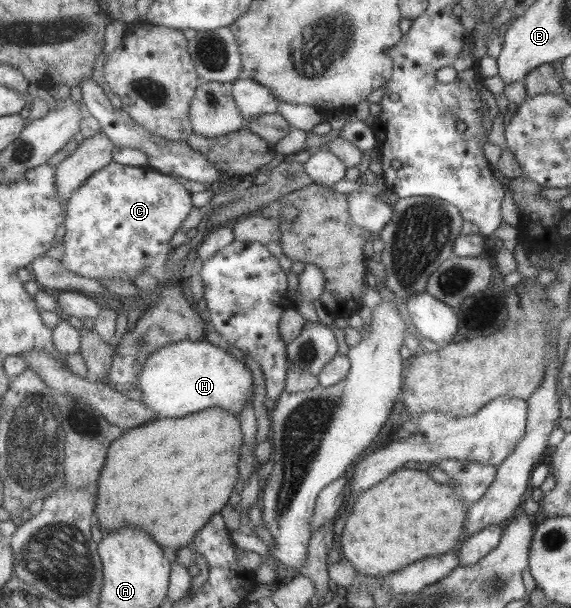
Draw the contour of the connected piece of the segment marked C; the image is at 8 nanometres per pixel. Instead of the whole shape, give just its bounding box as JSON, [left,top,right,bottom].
[59,160,191,285]

